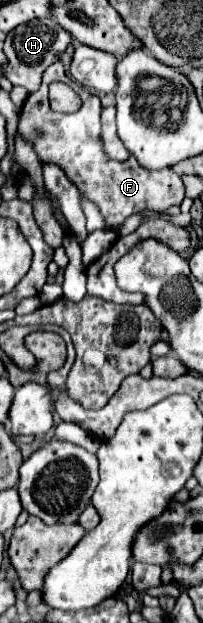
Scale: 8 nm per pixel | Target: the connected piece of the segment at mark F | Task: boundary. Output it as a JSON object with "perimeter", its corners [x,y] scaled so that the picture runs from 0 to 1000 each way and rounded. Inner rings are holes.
{"perimeter":[[[300,100],[251,103],[212,116],[202,141],[133,154],[94,183],[94,215],[163,234],[202,263],[281,263],[320,276],[340,292],[379,299],[389,311],[488,334],[488,340],[517,350],[517,366],[576,369],[645,343],[714,334],[803,340],[852,327],[892,327],[911,315],[901,292],[862,276],[823,270],[744,276],[704,270],[665,254],[635,254],[626,260],[576,260],[507,244],[498,161],[468,151],[438,151],[389,132],[360,132],[320,119],[320,109]],[[271,128],[340,135],[399,154],[409,161],[399,177],[379,177],[369,183],[281,183],[241,173],[232,138]],[[182,209],[212,215],[172,215]]]}

